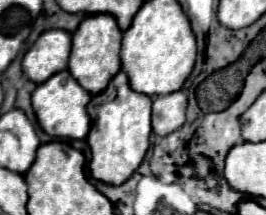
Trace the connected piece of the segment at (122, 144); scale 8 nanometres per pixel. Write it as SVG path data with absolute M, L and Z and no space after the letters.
M119 71L111 79L107 89L89 101L89 117L91 131L87 135L87 143L91 147L89 171L93 179L113 185L125 183L125 179L129 179L137 171L149 149L151 97L133 91L129 87L127 75Z

